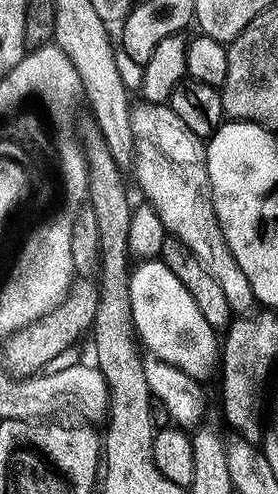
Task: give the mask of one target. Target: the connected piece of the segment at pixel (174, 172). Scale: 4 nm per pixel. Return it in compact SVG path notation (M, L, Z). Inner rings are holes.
M199 154L199 162L195 162L195 158L191 158L191 162L183 162L183 158L179 158L179 162L147 158L143 166L133 166L133 176L139 181L144 196L148 198L144 199L151 209L157 212L163 229L168 235L179 239L201 264L205 264L213 280L221 284L221 292L225 294L225 300L230 304L232 311L250 311L256 305L253 288L249 288L245 272L241 272L237 260L229 252L227 241L223 239L223 232L215 218L207 180L207 154Z

